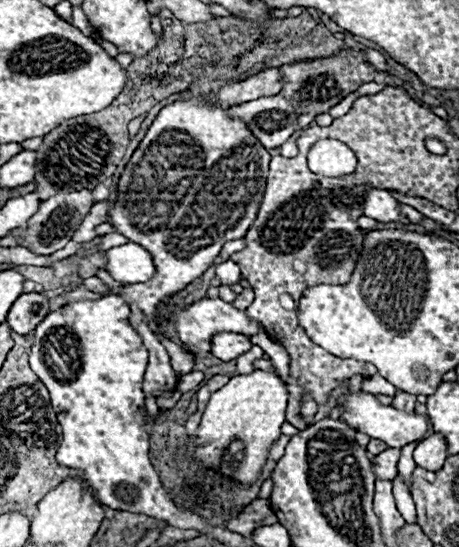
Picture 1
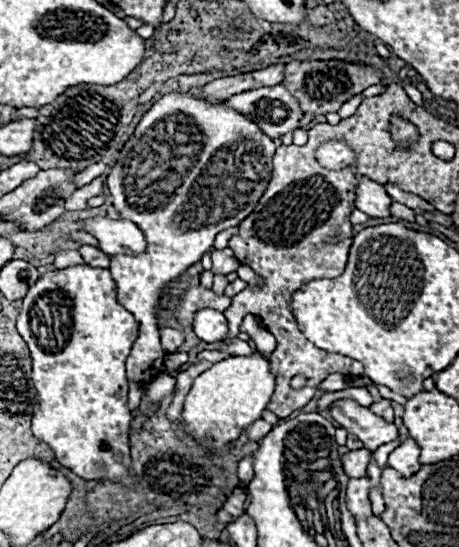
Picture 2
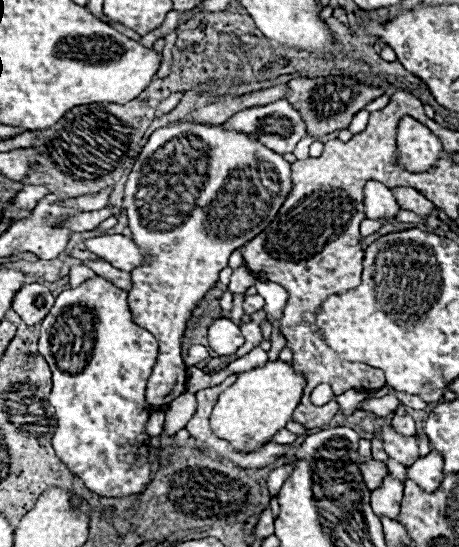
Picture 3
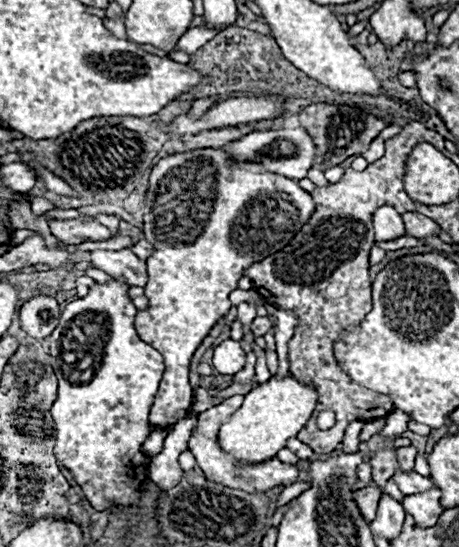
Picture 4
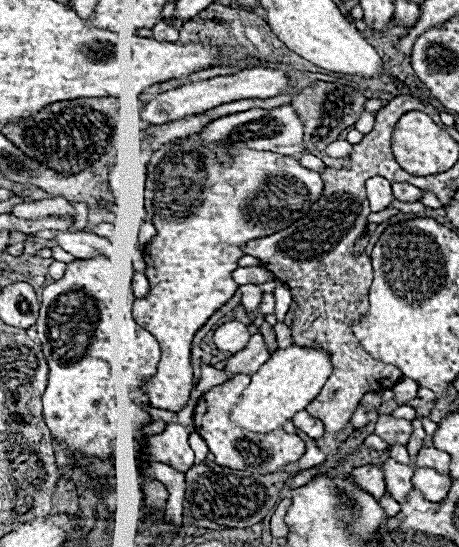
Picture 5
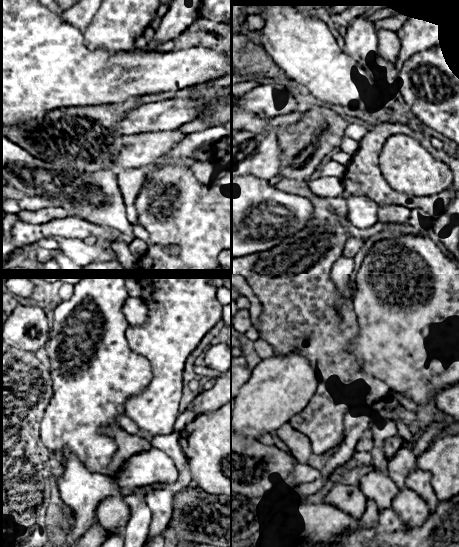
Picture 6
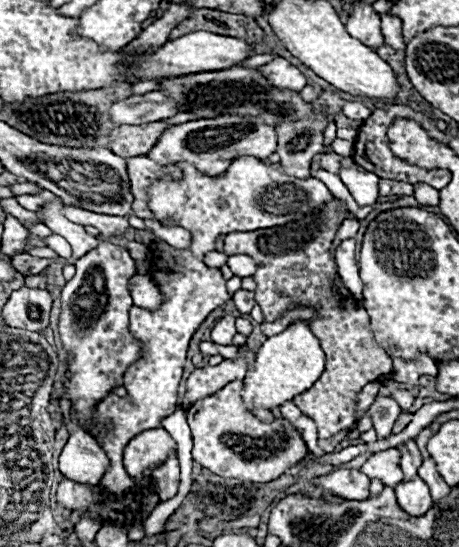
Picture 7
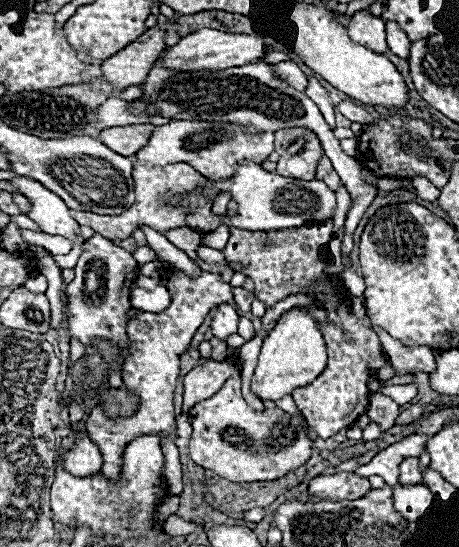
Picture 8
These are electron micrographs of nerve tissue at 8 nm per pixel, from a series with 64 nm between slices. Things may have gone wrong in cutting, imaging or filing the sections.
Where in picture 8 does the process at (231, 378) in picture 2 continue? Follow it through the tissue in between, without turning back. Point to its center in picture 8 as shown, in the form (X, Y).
(294, 354)

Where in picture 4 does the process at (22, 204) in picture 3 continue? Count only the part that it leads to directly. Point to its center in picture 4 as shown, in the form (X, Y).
(40, 206)

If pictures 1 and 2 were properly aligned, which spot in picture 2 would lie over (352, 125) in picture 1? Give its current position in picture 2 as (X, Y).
(359, 123)

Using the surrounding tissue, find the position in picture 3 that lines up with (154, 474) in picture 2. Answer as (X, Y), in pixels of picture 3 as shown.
(179, 493)

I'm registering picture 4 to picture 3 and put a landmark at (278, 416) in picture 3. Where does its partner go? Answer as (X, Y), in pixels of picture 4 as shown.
(281, 439)

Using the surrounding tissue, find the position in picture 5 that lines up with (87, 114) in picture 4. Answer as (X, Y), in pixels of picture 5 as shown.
(60, 100)

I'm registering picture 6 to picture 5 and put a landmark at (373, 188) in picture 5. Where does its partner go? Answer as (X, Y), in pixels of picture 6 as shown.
(360, 211)

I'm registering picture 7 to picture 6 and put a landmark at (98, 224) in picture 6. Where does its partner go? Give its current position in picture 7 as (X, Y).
(102, 212)

